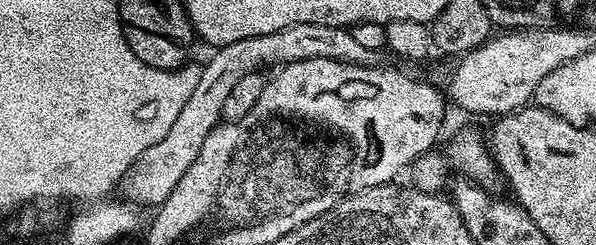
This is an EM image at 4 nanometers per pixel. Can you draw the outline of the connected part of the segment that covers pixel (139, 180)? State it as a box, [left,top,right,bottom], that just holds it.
[120,23,380,209]

